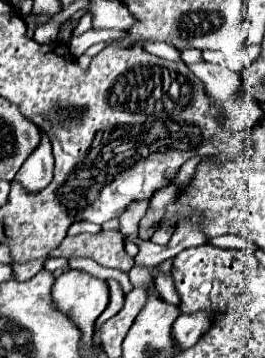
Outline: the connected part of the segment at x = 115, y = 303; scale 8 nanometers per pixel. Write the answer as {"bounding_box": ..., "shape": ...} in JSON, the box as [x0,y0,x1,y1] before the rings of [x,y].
{"bounding_box":[95,279,125,333],"shape":[[[109,279],[109,281],[107,281],[107,285],[109,285],[109,291],[111,291],[111,299],[109,299],[107,309],[105,309],[105,311],[99,315],[99,319],[95,321],[95,329],[97,329],[97,333],[99,333],[101,325],[103,325],[107,319],[111,319],[111,317],[113,317],[113,315],[123,307],[123,303],[125,303],[125,293],[123,293],[123,289],[121,289],[119,281]]]}

